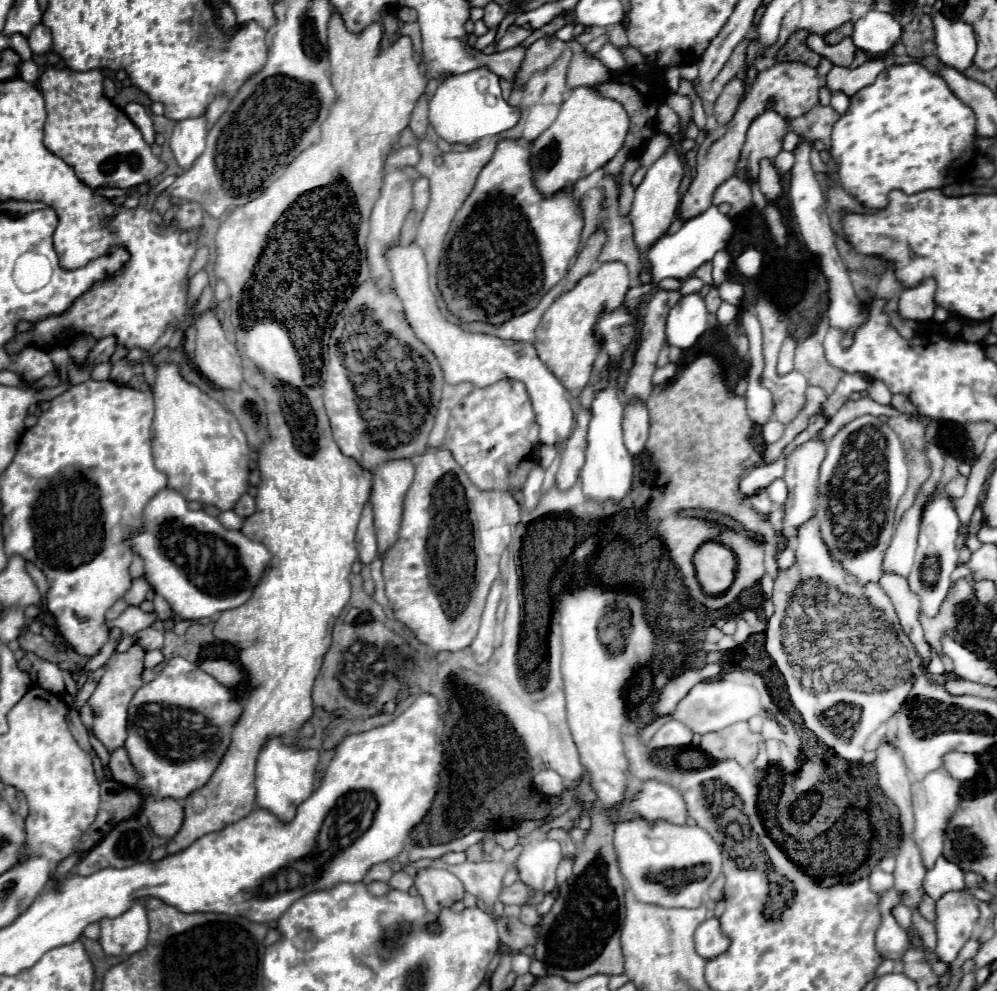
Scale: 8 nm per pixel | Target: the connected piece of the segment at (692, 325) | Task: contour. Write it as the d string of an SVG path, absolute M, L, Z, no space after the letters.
M696 294L682 296L672 312L668 314L666 322L666 340L670 346L676 348L690 348L702 332L708 328L708 310L704 298Z

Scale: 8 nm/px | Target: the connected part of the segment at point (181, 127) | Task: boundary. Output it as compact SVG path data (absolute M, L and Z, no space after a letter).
M188 118L174 126L170 148L174 152L174 158L182 170L188 170L194 160L204 152L206 146L206 118Z

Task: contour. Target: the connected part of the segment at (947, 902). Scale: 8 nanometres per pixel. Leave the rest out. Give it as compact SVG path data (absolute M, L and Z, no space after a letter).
M968 890L946 892L944 896L940 896L940 900L936 900L936 954L942 962L952 964L956 960L960 948L972 936L978 914L980 912L976 900Z

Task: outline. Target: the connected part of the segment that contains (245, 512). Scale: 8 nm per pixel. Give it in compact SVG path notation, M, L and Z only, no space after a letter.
M250 494L240 496L240 500L238 500L236 506L234 506L234 512L236 512L238 516L242 516L242 518L250 516L254 510L256 510L256 506L254 506L254 498L252 498Z

